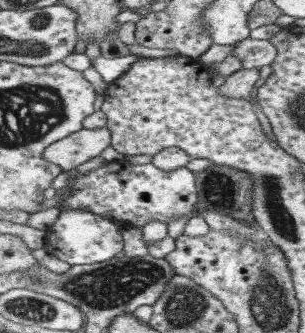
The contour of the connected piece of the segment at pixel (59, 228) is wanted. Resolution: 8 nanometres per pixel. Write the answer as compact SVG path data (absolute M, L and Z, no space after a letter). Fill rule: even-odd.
M64 209L55 222L47 228L46 242L50 243L62 261L70 265L102 263L116 257L124 249L123 233L117 223L94 215L84 209Z

